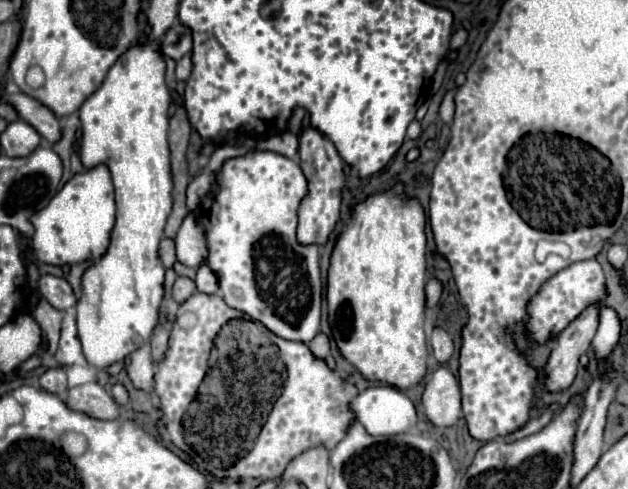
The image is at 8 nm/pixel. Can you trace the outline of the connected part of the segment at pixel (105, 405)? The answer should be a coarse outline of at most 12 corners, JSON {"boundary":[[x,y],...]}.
{"boundary":[[96,382],[70,388],[66,406],[116,420],[120,406]]}

